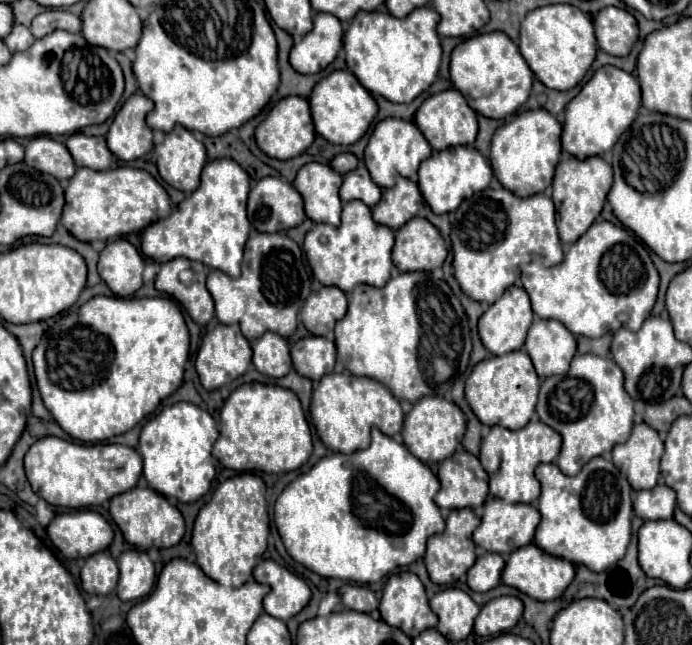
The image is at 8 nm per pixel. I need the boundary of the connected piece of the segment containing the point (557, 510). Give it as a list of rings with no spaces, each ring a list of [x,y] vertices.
[[[592,458],[576,476],[562,474],[552,462],[536,466],[534,474],[542,486],[538,498],[542,522],[534,536],[540,550],[576,566],[584,564],[592,572],[604,572],[624,558],[632,532],[632,488],[610,460]]]

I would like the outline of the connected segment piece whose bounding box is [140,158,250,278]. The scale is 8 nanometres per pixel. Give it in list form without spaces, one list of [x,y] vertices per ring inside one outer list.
[[[220,158],[204,166],[198,190],[182,200],[168,218],[146,228],[146,242],[142,232],[142,252],[156,262],[170,262],[178,256],[200,260],[208,268],[220,270],[228,276],[240,274],[244,244],[248,240],[250,222],[246,218],[246,198],[250,192],[250,178],[232,158]]]

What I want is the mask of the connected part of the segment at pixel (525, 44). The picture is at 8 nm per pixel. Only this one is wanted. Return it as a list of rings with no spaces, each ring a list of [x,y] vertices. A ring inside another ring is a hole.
[[[552,4],[528,12],[520,26],[518,48],[534,76],[546,88],[560,92],[574,88],[584,78],[598,50],[592,20],[582,10],[570,4]]]

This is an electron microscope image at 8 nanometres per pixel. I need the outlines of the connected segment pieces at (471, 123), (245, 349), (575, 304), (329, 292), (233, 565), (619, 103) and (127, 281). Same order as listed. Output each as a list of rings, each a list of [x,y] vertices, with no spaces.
[[[454,88],[438,92],[438,94],[426,98],[422,102],[422,106],[418,108],[418,112],[414,116],[414,122],[422,130],[424,138],[430,142],[430,146],[434,150],[444,150],[444,148],[458,146],[458,144],[470,146],[470,144],[474,144],[476,134],[478,134],[476,112],[470,110],[470,106],[462,98],[462,94],[458,94],[458,90],[454,90]]]
[[[218,324],[212,330],[206,332],[206,336],[202,338],[198,356],[196,356],[196,372],[200,376],[200,382],[206,390],[216,390],[236,378],[240,378],[248,366],[250,366],[250,344],[248,340],[242,336],[240,328],[236,324],[232,326],[224,326]]]
[[[606,220],[594,222],[590,230],[576,240],[568,248],[562,264],[544,268],[530,262],[522,268],[520,280],[536,316],[554,318],[574,336],[586,338],[616,332],[622,326],[618,320],[622,312],[628,314],[630,330],[638,330],[650,316],[660,282],[644,242],[630,230]]]
[[[324,286],[312,292],[300,312],[302,324],[314,336],[332,338],[334,324],[346,314],[346,294],[334,286]]]
[[[242,472],[220,484],[210,502],[202,506],[194,520],[192,550],[202,572],[222,586],[242,586],[250,580],[256,560],[266,550],[268,538],[266,486],[262,478]]]
[[[602,66],[584,84],[578,96],[566,106],[566,120],[562,126],[562,150],[578,160],[602,156],[612,150],[618,138],[630,128],[640,108],[640,86],[636,78],[616,66]]]
[[[114,240],[98,260],[98,274],[116,296],[132,296],[142,286],[144,260],[128,240]]]

